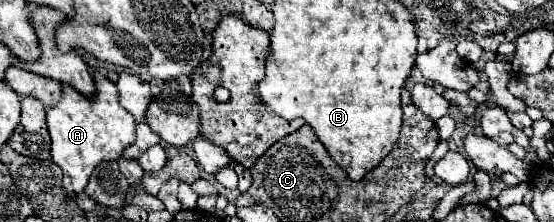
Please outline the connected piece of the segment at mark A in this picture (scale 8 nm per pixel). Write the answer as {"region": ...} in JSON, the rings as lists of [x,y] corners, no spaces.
{"region":[[[94,74],[94,82],[96,98],[82,98],[80,92],[70,86],[64,86],[62,100],[46,112],[48,132],[52,138],[52,160],[64,172],[62,186],[68,196],[76,196],[86,188],[90,174],[100,162],[120,160],[124,148],[134,144],[136,138],[134,116],[120,106],[116,84],[112,84],[102,74]]]}

